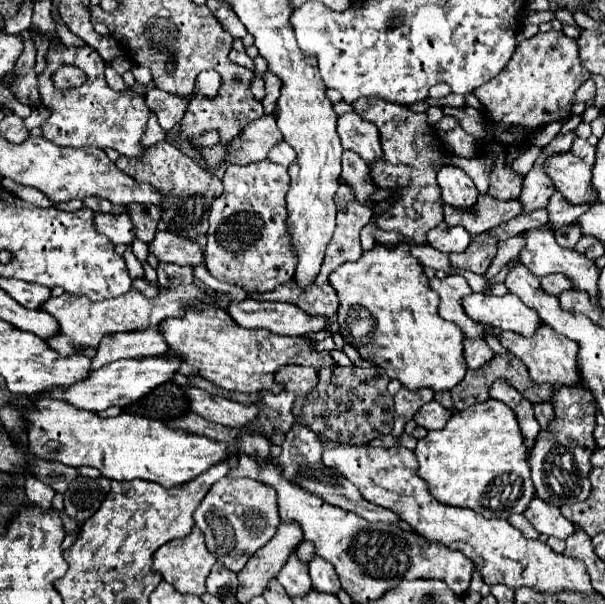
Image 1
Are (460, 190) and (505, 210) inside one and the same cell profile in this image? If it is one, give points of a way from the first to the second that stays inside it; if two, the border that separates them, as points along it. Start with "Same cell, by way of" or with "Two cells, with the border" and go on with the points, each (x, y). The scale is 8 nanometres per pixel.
Two cells, with the border (443, 203), (447, 203), (452, 207), (457, 207), (459, 210), (470, 210), (477, 203), (477, 198), (479, 197), (479, 195)

